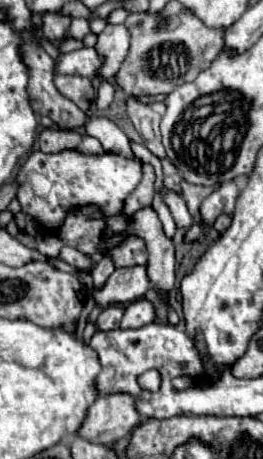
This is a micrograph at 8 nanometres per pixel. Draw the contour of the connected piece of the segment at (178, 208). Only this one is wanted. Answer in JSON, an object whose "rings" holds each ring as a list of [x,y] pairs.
{"rings":[[[162,191],[162,195],[164,195],[164,201],[166,201],[166,205],[170,207],[170,211],[174,215],[176,225],[178,227],[192,225],[192,215],[190,215],[190,211],[186,207],[186,201],[178,193],[174,193],[174,191]]]}

